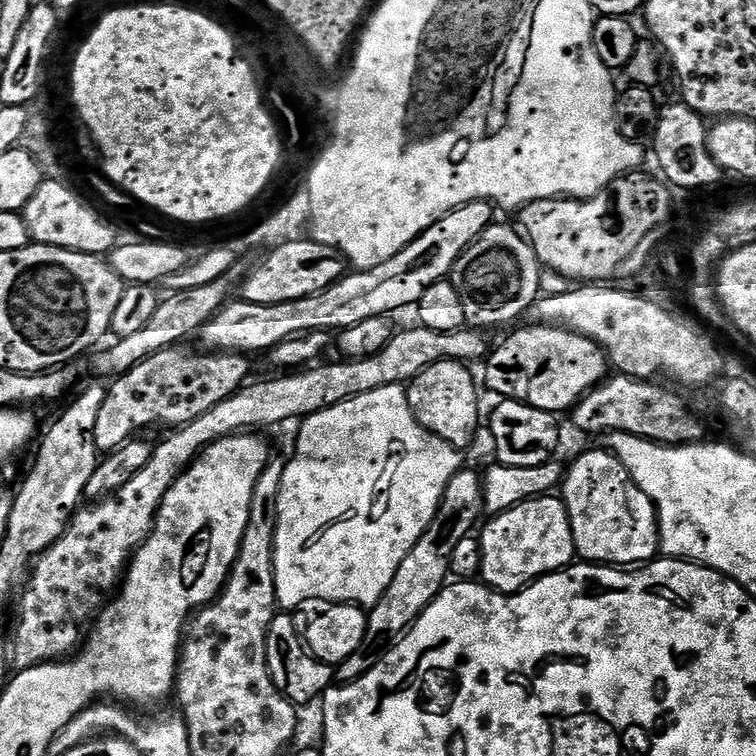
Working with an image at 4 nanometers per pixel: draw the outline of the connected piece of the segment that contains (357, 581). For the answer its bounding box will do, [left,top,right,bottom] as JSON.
[274,386,461,610]

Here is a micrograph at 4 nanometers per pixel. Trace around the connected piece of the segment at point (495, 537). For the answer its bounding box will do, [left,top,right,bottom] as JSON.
[479,495,577,592]

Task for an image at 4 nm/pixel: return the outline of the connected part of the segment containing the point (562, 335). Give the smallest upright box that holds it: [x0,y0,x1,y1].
[484,324,610,414]

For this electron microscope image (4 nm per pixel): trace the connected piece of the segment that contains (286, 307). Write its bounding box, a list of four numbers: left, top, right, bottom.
[198,200,494,354]

